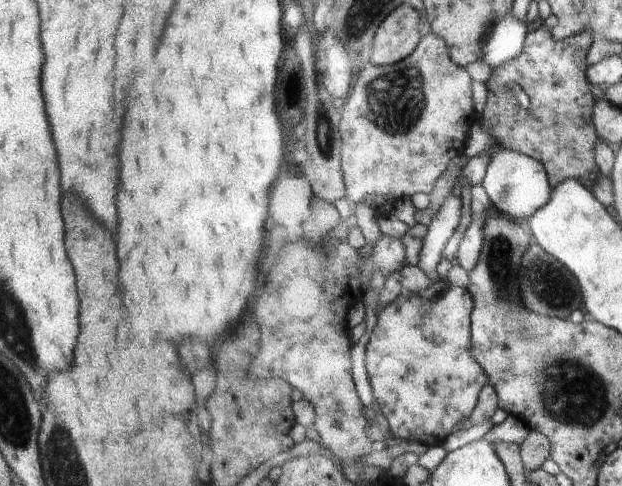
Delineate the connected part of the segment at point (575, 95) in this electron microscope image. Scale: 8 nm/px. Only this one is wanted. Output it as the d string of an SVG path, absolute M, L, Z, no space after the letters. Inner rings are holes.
M538 23L529 34L522 55L494 72L486 83L488 102L481 117L484 129L504 147L529 156L540 153L532 157L549 169L554 189L568 179L577 179L594 192L601 178L602 165L597 160L601 136L594 121L597 99L589 76L589 53L593 45L594 33L590 30L558 41L550 27ZM509 86L522 87L532 97L530 111L522 107Z

